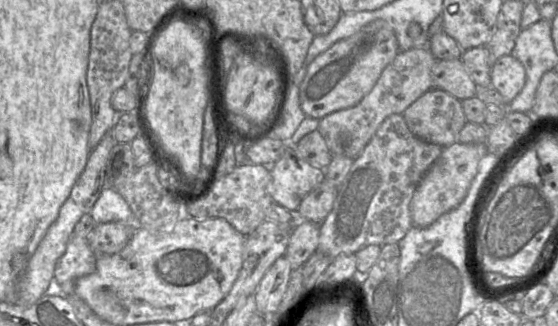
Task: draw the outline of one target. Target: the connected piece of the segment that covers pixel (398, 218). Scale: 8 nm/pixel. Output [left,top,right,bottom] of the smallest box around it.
[318,114,444,258]

